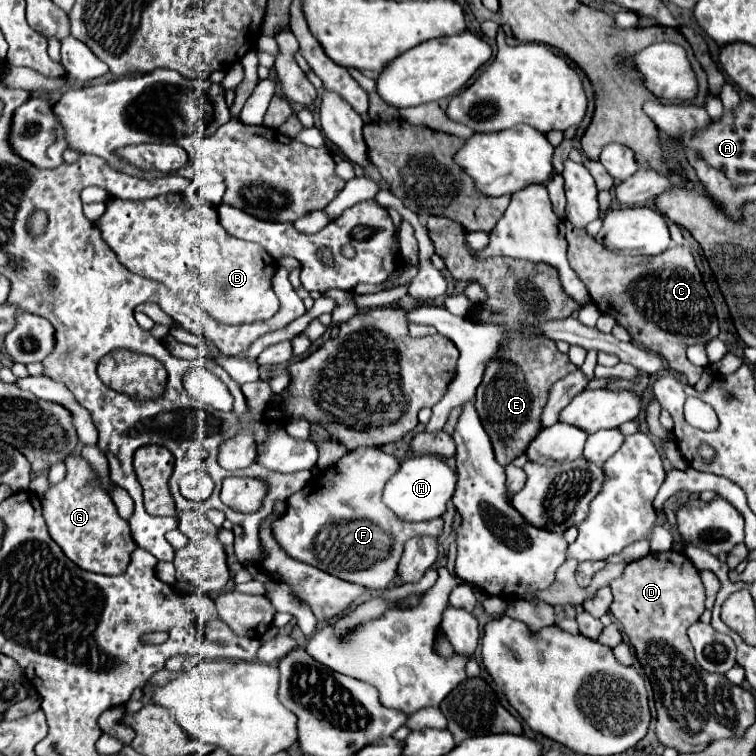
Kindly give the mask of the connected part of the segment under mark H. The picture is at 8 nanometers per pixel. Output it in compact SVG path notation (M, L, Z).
M433 454L413 456L401 462L401 470L387 482L383 502L405 522L433 520L443 516L455 488L457 488L457 472L441 456Z

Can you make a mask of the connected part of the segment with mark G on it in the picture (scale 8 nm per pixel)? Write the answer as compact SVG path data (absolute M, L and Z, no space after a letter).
M71 454L65 460L67 474L63 482L51 484L49 490L41 496L45 522L51 538L61 546L65 556L79 564L87 572L117 576L123 574L129 566L131 552L137 544L131 538L127 520L117 514L115 504L109 494L101 488L101 482L89 462L83 456Z

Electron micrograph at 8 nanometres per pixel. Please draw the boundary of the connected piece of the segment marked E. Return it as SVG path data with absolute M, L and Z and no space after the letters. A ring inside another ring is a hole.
M513 334L507 346L499 350L499 356L487 364L483 382L477 390L477 414L491 438L497 462L503 466L521 456L541 432L541 412L547 404L551 386L577 368L569 362L567 353L559 352L551 340L537 338L531 344L533 348L525 348L525 342Z

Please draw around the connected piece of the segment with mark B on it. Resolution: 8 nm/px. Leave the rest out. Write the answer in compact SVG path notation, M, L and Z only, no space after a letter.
M163 194L149 200L121 200L111 198L103 218L97 222L103 240L115 250L117 260L133 274L165 284L181 300L203 308L211 318L221 324L249 324L267 320L279 310L279 300L271 290L271 274L277 270L277 262L253 242L243 242L227 234L219 224L217 208L199 198L187 198L185 194Z

